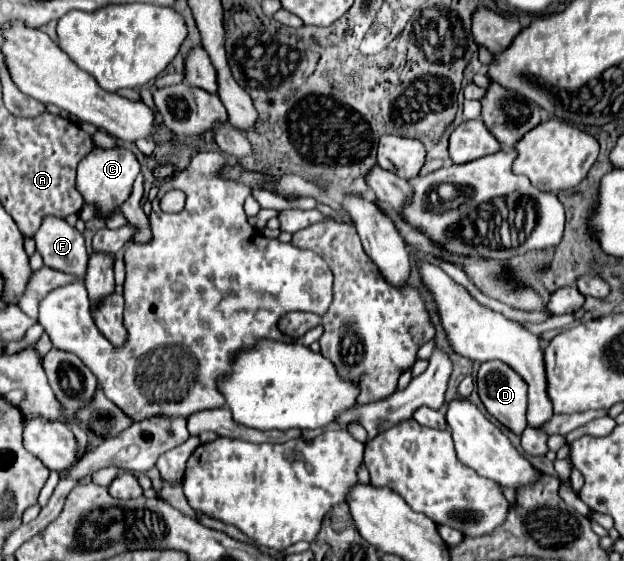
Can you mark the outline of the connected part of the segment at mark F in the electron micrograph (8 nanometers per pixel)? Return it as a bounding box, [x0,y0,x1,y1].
[34,216,88,280]

